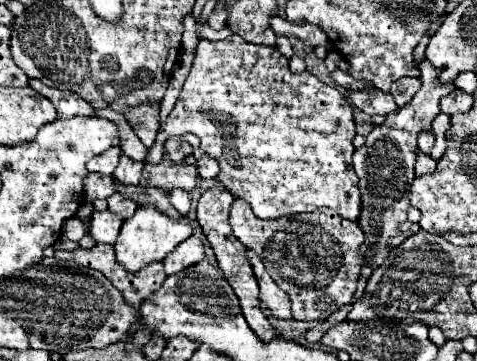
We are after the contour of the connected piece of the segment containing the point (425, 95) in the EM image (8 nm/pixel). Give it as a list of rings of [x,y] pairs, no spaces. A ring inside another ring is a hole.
[[[427,60],[421,62],[421,88],[413,96],[411,102],[407,102],[399,112],[391,112],[385,116],[385,122],[379,126],[373,126],[371,134],[367,136],[365,146],[355,150],[353,154],[353,168],[359,176],[359,192],[361,192],[361,214],[359,214],[359,226],[365,232],[365,244],[359,246],[359,256],[363,258],[361,268],[379,268],[383,260],[389,256],[389,240],[399,236],[401,222],[407,220],[407,210],[411,208],[409,202],[409,188],[413,184],[415,176],[415,160],[417,160],[417,138],[423,130],[429,130],[435,116],[441,112],[439,102],[443,96],[455,90],[455,84],[447,84],[447,88],[439,88],[435,84],[435,68],[427,64]]]

